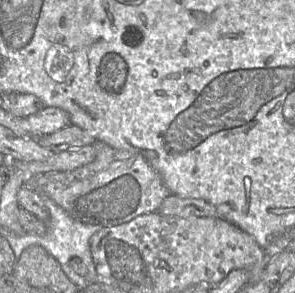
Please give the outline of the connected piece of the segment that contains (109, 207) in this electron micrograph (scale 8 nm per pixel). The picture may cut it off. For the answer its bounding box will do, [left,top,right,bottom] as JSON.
[30,140,170,228]

